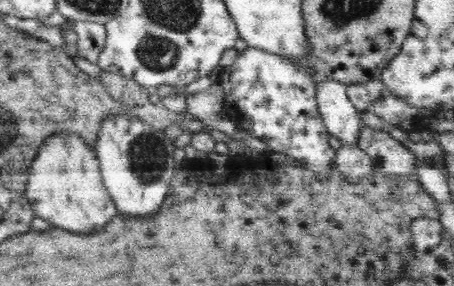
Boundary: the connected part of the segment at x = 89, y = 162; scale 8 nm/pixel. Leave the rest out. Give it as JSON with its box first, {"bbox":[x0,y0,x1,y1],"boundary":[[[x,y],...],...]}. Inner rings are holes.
{"bbox":[24,131,118,233],"boundary":[[[64,131],[45,138],[33,164],[24,192],[37,217],[71,232],[93,233],[103,230],[118,214],[116,204],[103,185],[100,162],[95,149],[74,132]]]}

